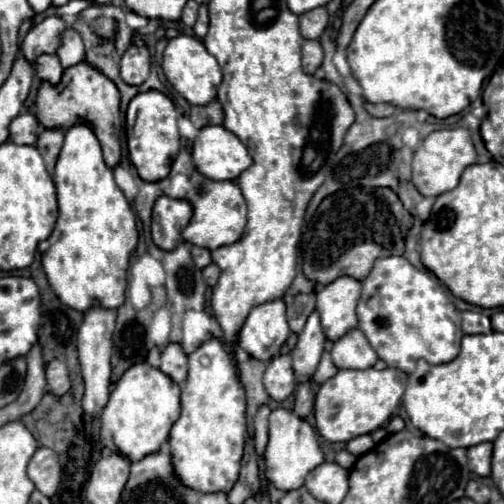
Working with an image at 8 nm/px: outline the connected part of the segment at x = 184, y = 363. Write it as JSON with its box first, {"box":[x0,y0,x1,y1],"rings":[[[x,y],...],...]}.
{"box":[160,344,188,384],"rings":[[[168,344],[168,348],[162,352],[160,370],[168,374],[176,384],[182,384],[186,380],[188,372],[188,356],[184,354],[180,344]]]}

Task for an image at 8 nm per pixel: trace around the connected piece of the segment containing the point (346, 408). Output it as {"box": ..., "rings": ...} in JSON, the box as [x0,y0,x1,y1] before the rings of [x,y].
{"box":[314,368,408,442],"rings":[[[396,368],[386,370],[338,370],[336,376],[326,380],[315,396],[314,416],[316,429],[328,442],[348,442],[356,436],[370,434],[390,420],[398,408],[408,374]]]}

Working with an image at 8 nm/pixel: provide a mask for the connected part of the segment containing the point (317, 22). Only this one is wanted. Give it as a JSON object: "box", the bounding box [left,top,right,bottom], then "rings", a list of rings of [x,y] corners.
{"box":[300,8,328,40],"rings":[[[316,8],[310,12],[304,12],[300,16],[300,34],[308,40],[318,40],[324,28],[328,26],[328,12],[326,8]]]}

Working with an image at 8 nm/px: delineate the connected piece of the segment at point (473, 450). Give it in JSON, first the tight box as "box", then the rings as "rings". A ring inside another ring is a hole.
{"box":[468,442,492,476],"rings":[[[482,442],[468,448],[468,468],[478,476],[490,476],[492,442]]]}

